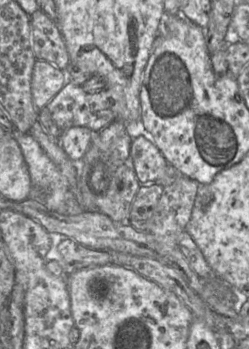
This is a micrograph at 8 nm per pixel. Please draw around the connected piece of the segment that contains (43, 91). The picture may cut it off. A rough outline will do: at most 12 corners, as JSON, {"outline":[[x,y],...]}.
{"outline":[[36,59],[31,93],[38,110],[69,80],[67,71]]}

